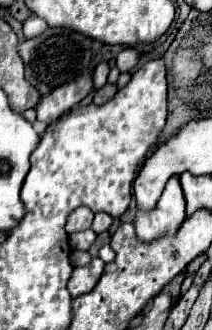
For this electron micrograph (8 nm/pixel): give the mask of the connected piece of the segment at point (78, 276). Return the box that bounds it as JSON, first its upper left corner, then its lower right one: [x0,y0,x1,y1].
[67,258,105,298]

